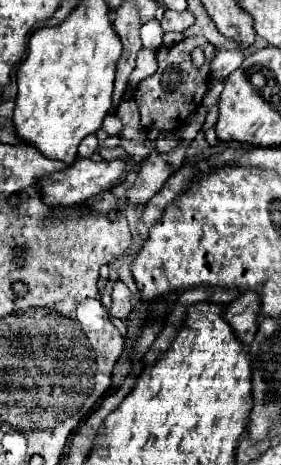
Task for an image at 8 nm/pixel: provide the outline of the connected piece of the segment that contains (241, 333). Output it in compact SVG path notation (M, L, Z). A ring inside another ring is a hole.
M244 291L238 299L226 305L224 319L233 328L236 337L245 345L254 341L260 317L260 295Z

